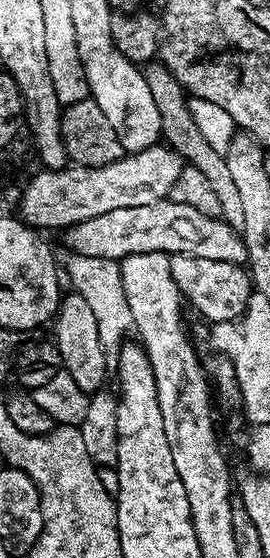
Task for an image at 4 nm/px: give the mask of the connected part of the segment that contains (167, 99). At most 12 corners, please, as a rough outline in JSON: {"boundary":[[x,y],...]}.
{"boundary":[[160,61],[144,68],[164,142],[199,169],[220,218],[244,228],[243,200],[225,157],[207,145],[190,96]]}

